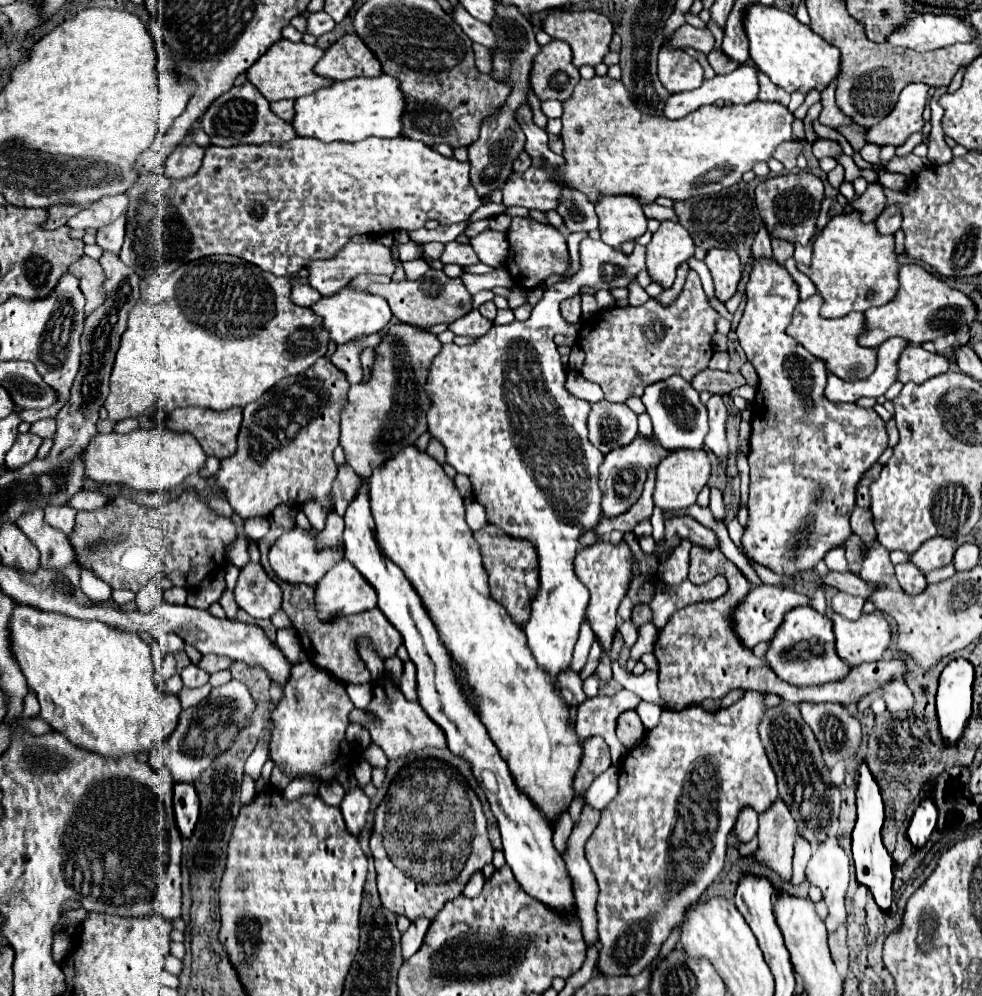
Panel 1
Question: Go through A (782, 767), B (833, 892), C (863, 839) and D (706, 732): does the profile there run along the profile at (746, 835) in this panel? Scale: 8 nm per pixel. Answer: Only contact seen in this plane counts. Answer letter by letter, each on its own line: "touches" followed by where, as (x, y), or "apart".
A: apart
B: apart
C: apart
D: touches (738, 812)

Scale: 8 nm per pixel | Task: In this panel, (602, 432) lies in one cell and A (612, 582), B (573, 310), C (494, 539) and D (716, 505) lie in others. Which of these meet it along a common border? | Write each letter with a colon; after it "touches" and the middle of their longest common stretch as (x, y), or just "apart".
A: apart
B: apart
C: apart
D: apart

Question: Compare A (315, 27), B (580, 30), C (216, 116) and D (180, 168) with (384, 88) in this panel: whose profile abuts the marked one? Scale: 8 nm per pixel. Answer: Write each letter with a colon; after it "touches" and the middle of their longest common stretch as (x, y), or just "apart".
A: apart
B: apart
C: touches (294, 128)
D: apart

